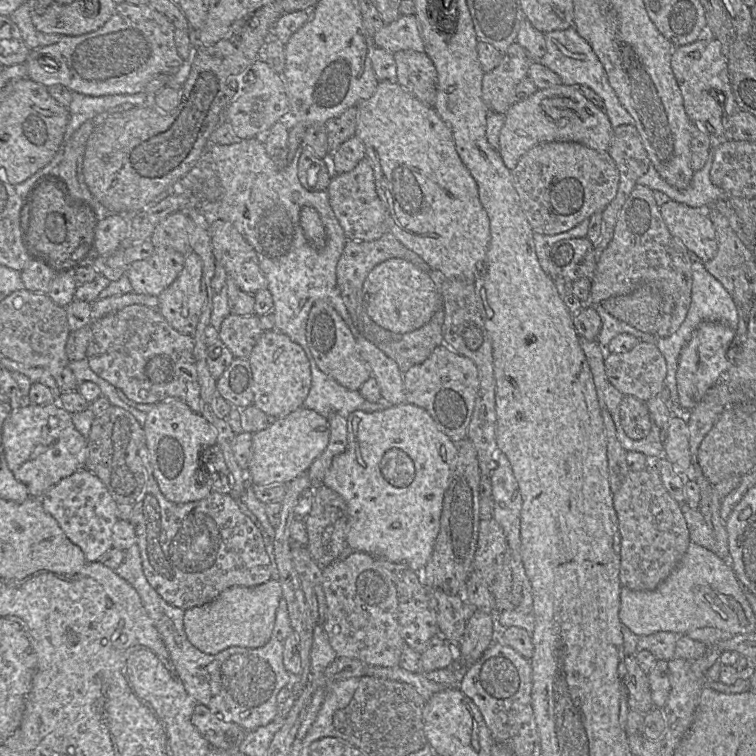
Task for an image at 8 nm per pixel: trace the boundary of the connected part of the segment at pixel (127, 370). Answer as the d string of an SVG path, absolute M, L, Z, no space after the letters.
M129 305L92 321L90 325L92 333L85 359L96 375L136 403L155 405L167 398L177 398L186 403L193 412L200 413L200 385L194 357L194 339L173 329L158 309Z

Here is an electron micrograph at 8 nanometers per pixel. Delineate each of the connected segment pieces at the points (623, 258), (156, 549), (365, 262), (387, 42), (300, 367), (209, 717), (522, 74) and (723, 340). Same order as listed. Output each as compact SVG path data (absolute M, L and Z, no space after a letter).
M636 184L618 213L612 240L597 257L590 300L585 305L596 307L608 298L631 294L649 282L655 283L662 295L662 322L656 335L666 338L679 329L689 311L692 261L689 251L665 225L653 191Z
M142 446L138 453L147 471L147 483L143 495L133 505L128 521L135 529L144 575L166 602L187 610L213 601L229 587L255 587L271 579L271 563L263 537L232 495L211 492L201 500L184 504L171 502L159 489L147 447Z
M386 232L380 238L372 241L347 240L340 260L337 264L337 283L343 302L356 325L357 309L361 305L361 293L368 274L378 264L391 259L404 259L427 272L432 272L429 265L415 252L404 246L391 232Z
M400 15L395 21L384 24L373 37L375 47L391 53L401 50L424 52L424 43L415 15Z
M273 329L265 331L248 359L253 378L253 404L276 419L303 407L311 388L311 368L303 348L287 335Z
M195 704L192 722L213 749L240 751L238 749L248 733L238 724L224 721L219 715L202 704Z
M514 41L503 54L500 64L484 74L482 99L488 112L506 114L515 103L515 88L527 77L532 62L526 50Z
M703 322L682 348L676 374L678 406L686 412L693 409L706 391L718 383L729 368L727 352L735 336L735 330L720 322Z

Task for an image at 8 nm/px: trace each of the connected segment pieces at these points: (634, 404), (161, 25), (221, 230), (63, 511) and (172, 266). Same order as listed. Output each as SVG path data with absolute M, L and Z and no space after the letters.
M624 396L620 404L620 419L629 438L641 440L649 435L652 419L645 402L633 396Z
M123 2L116 5L114 14L98 30L80 36L62 36L58 43L31 50L25 62L27 68L27 78L49 88L52 86L64 86L73 93L80 93L89 96L104 96L113 94L135 94L144 91L147 82L157 74L168 74L181 77L187 68L187 63L178 54L175 45L175 27L173 23L162 13L151 8L149 5L134 5Z
M210 220L209 234L215 263L221 263L239 289L252 295L267 289L254 248L230 222Z
M86 468L63 478L42 497L43 508L60 525L67 538L77 545L86 559L96 562L113 547L112 528L119 520L118 504L114 501L103 482Z
M158 247L149 257L133 262L126 272L132 292L158 296L177 278L185 256L170 247Z

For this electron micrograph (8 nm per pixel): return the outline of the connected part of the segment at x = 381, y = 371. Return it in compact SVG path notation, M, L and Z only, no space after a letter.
M360 335L356 341L360 356L379 384L381 400L393 405L406 402L404 375L397 363L365 336Z

